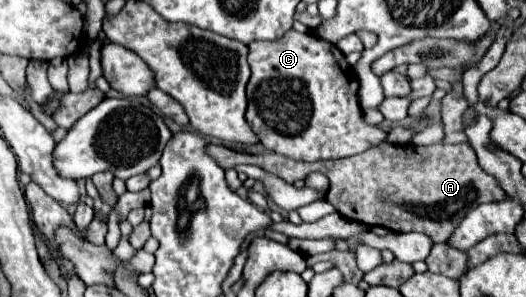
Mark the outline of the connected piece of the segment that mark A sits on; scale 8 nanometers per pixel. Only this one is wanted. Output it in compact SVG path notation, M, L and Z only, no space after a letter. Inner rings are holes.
M385 139L383 143L379 143L377 147L371 147L365 153L359 153L353 157L343 157L343 159L333 159L333 161L315 161L315 163L287 159L277 153L249 155L249 153L233 151L225 145L209 145L207 151L211 157L215 157L215 161L223 169L235 167L239 163L249 163L249 165L257 165L257 167L267 169L269 173L281 177L287 183L295 183L297 179L305 179L309 173L319 171L331 183L329 191L325 195L325 201L331 203L335 207L335 211L339 215L343 215L345 219L349 219L349 221L359 219L359 223L363 223L363 225L369 225L369 227L379 225L379 227L385 227L395 233L409 233L409 231L425 233L427 237L431 237L433 243L445 243L449 239L449 235L453 233L453 229L459 225L459 221L477 205L505 199L503 197L505 191L501 189L499 181L479 167L477 155L473 153L473 149L469 145L429 145L429 147L401 145L399 147L399 145L391 145Z

